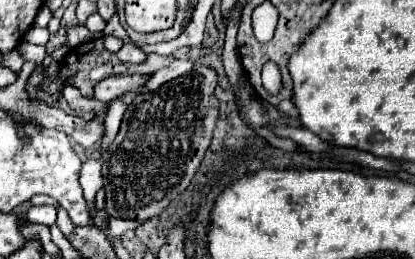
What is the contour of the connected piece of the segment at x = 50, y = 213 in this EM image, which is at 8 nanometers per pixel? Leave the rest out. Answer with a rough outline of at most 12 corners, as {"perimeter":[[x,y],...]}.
{"perimeter":[[50,205],[29,210],[26,217],[33,223],[51,226],[57,210]]}

